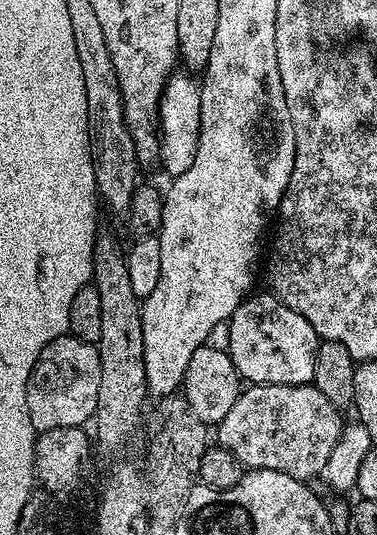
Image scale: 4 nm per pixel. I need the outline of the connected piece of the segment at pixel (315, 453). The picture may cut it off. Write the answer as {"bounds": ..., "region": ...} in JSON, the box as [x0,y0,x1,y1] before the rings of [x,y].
{"bounds":[217,383,345,481],"region":[[[257,383],[248,386],[246,389],[240,390],[237,401],[233,401],[233,409],[229,409],[229,413],[225,413],[225,417],[217,424],[219,431],[218,446],[229,449],[229,453],[233,453],[233,457],[237,457],[244,465],[244,468],[260,471],[261,469],[273,469],[277,473],[285,473],[294,479],[311,481],[314,475],[317,477],[323,475],[325,465],[329,461],[329,453],[333,453],[333,445],[337,445],[337,441],[341,437],[345,426],[345,419],[342,419],[340,408],[333,405],[333,401],[329,401],[329,397],[325,397],[325,393],[321,393],[321,389],[317,389],[311,383],[302,383],[301,385],[281,385],[280,383]]]}

